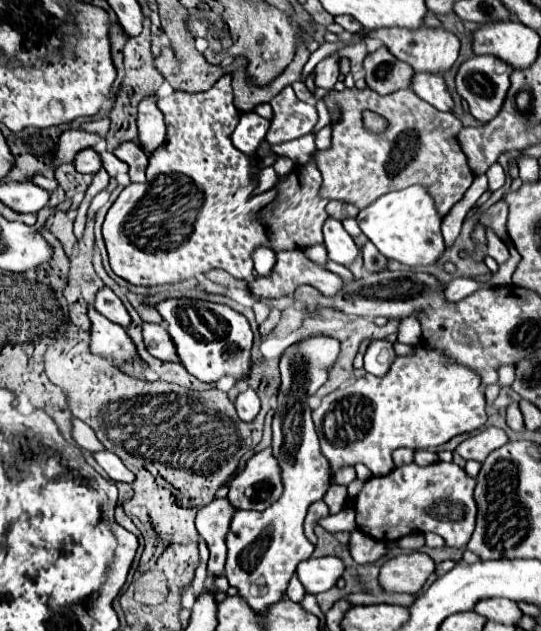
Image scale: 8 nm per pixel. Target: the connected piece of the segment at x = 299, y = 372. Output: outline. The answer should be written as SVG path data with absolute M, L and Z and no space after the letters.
M319 335L291 345L279 363L283 383L277 397L279 411L273 419L271 449L281 469L283 495L261 513L235 511L229 523L229 533L225 537L225 577L255 615L267 615L269 607L283 599L295 567L301 561L309 559L315 549L303 533L303 521L307 515L307 507L313 501L323 499L323 495L327 493L331 465L319 449L315 425L311 421L311 409L305 407L305 399L309 399L327 381L329 367L335 363L337 355L339 341Z

